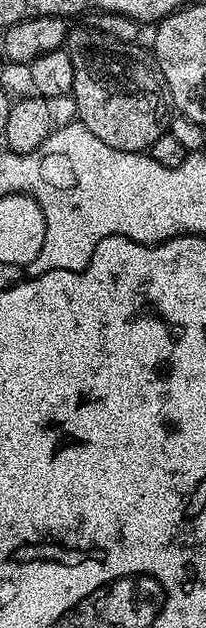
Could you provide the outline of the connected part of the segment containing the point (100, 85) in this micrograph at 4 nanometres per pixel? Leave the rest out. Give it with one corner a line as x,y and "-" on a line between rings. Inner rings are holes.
85,26
71,27
64,47
72,58
72,101
78,111
77,123
116,150
149,150
168,128
168,89
153,51
138,44
116,42
116,38

